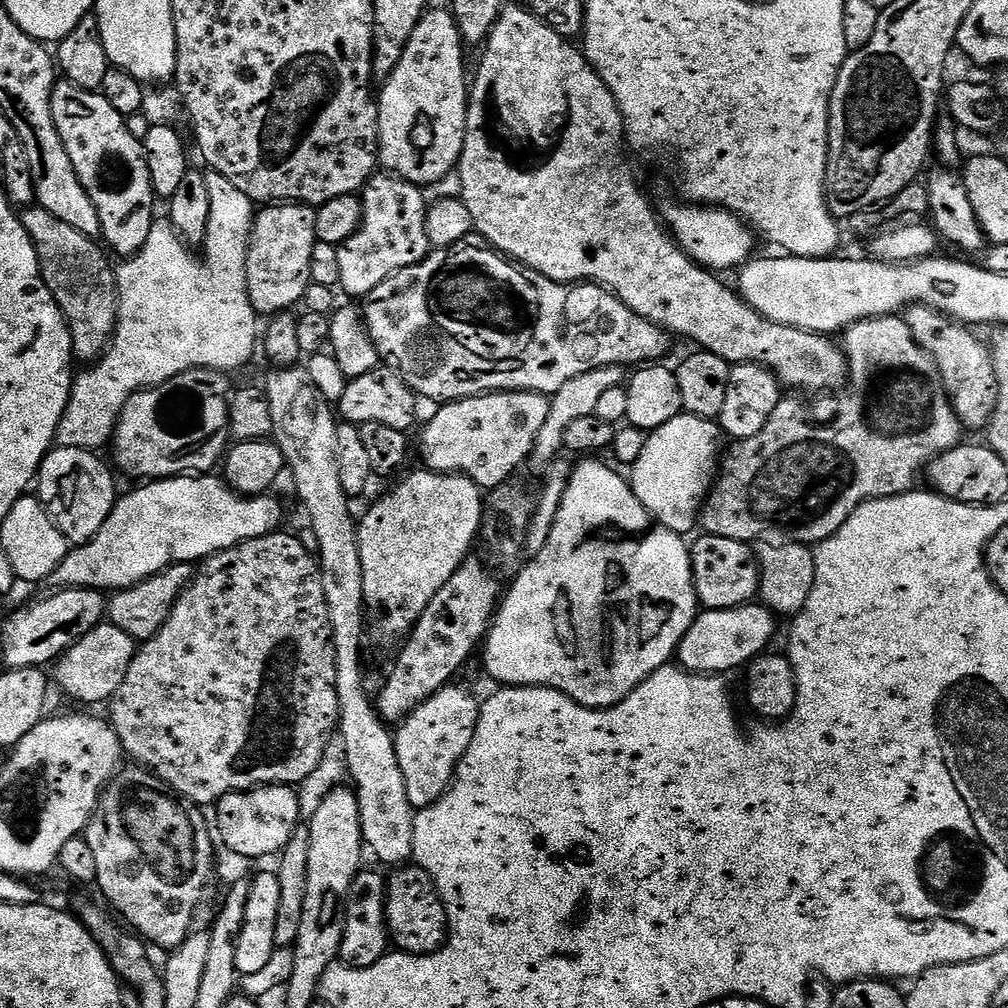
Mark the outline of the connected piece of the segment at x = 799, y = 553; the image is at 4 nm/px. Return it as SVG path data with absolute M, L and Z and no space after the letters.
M783 527L768 529L755 541L756 563L760 565L759 599L781 617L794 618L806 606L810 590L814 590L814 552L807 543L787 536Z

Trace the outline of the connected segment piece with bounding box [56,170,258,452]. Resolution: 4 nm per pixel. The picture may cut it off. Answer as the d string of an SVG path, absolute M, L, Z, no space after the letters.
M205 171L204 181L210 194L208 236L202 245L204 264L192 253L195 251L185 243L172 221L160 218L153 224L146 246L116 268L116 287L120 290L116 331L112 333L103 355L91 366L85 367L88 369L81 376L79 373L75 377L70 402L56 431L59 447L85 448L88 452L107 449L116 435L120 415L135 392L157 388L170 378L195 368L213 368L216 372L228 374L231 368L243 369L253 359L251 356L258 352L258 313L252 309L246 286L246 258L254 219L254 201L222 174Z

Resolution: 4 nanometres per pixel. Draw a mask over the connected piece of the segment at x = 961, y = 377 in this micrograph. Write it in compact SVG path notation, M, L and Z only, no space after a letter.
M910 304L903 309L902 319L910 326L910 334L934 358L944 380L956 417L965 429L987 429L990 418L998 406L998 378L994 374L992 349L975 336L971 327L965 326L950 316L944 316L937 308L925 304Z

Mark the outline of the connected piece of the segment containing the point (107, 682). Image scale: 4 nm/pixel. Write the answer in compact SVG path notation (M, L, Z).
M105 622L90 630L77 644L68 649L55 665L54 680L68 696L84 704L100 704L111 701L112 695L122 686L126 670L136 656L137 641L126 630L120 630L111 622Z

